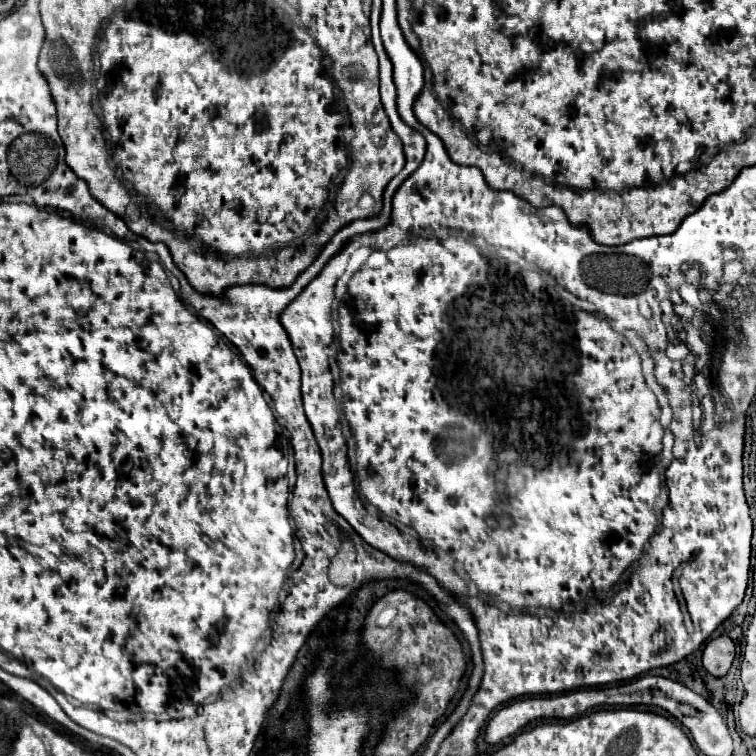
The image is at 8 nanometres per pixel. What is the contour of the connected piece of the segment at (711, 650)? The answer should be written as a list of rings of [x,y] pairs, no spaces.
[[[720,635],[716,639],[710,639],[704,647],[702,665],[704,669],[714,677],[724,677],[734,661],[736,645],[728,635]]]

